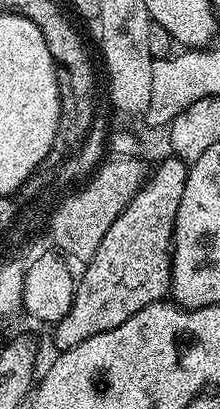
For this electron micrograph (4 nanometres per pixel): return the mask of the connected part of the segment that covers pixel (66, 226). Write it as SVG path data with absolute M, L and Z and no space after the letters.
M116 156L107 161L91 176L91 181L84 183L78 191L78 196L67 200L67 203L51 215L49 233L56 249L64 257L72 261L86 262L97 254L97 246L101 246L101 238L105 238L105 230L125 210L125 206L137 194L143 181L149 175L149 164L139 156Z

